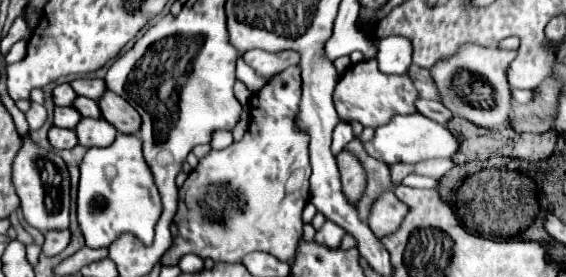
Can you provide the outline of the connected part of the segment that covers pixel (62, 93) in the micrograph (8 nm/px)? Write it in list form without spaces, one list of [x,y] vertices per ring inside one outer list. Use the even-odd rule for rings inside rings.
[[[60,84],[54,88],[54,104],[56,106],[72,106],[76,96],[78,94],[74,94],[74,90],[70,90],[70,84]]]

